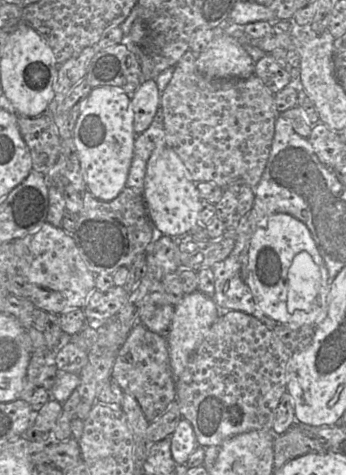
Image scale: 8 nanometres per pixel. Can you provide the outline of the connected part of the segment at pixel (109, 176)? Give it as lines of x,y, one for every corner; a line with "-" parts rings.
119,87
92,88
74,126
72,139
87,191
101,201
115,199
126,187
137,136
133,127
131,97

